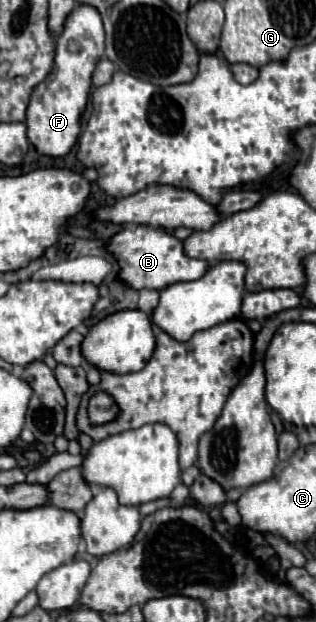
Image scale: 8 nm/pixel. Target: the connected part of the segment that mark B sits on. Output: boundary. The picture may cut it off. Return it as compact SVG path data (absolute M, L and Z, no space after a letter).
M123 225L123 231L109 241L109 251L121 265L119 277L133 289L165 289L179 281L193 281L199 279L209 267L209 263L203 259L187 257L183 251L183 241L173 233L149 225Z

